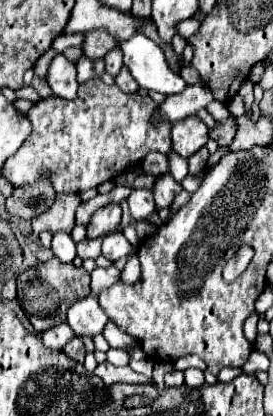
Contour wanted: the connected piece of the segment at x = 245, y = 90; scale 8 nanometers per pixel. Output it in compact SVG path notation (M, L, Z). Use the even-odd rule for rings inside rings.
M246 79L238 91L238 95L240 95L244 100L246 107L245 114L248 116L252 115L252 102L254 101L254 96L253 96L254 87L255 84L251 80Z

